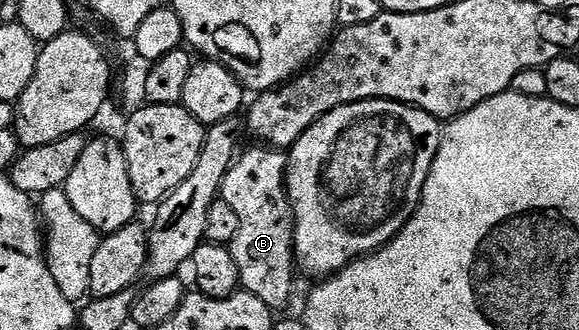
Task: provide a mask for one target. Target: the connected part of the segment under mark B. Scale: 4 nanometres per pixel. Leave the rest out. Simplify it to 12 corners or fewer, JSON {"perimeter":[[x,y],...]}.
{"perimeter":[[240,152],[221,200],[239,284],[273,311],[295,289],[287,153]]}

